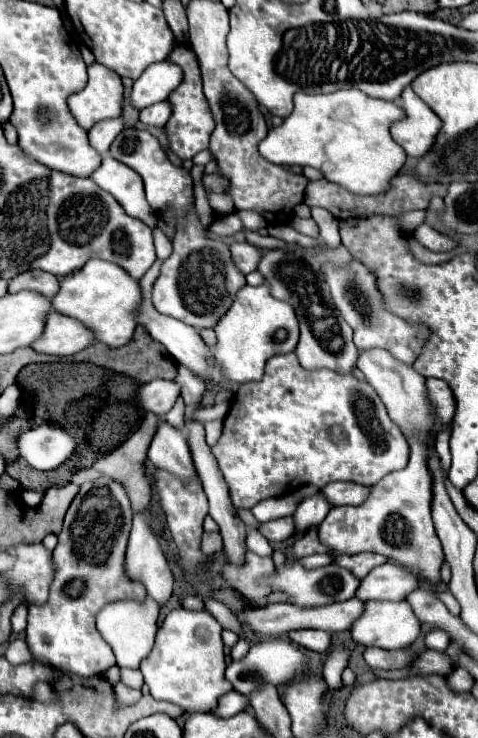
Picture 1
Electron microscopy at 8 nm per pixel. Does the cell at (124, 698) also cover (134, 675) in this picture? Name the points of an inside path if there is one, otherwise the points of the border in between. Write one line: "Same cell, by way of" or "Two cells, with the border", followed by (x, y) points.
Two cells, with the border (121, 681), (123, 684), (126, 684), (131, 688), (141, 689)

